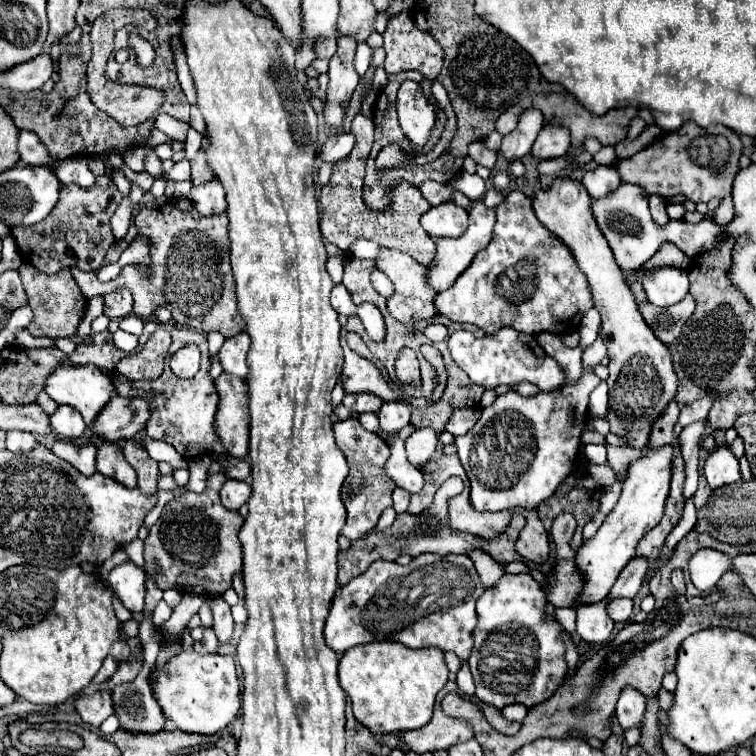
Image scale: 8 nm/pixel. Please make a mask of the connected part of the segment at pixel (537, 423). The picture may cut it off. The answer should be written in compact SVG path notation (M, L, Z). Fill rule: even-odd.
M600 331L597 341L583 351L583 373L575 385L531 397L507 391L491 407L481 409L481 417L469 433L455 437L457 455L471 481L471 503L477 511L503 511L509 507L535 509L569 477L577 453L583 447L581 433L587 429L589 393L601 383L593 367L603 357L607 357L607 349Z

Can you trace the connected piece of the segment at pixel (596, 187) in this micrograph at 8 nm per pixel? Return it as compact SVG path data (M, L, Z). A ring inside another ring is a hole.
M597 167L593 171L587 171L583 175L581 183L585 185L587 193L593 199L599 199L599 197L605 197L607 193L615 191L617 185L621 183L621 177L619 177L615 167Z

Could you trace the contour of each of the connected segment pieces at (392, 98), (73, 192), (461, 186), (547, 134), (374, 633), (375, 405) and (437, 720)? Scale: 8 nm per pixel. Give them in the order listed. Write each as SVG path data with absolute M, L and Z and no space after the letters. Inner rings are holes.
M403 71L403 73L389 75L389 83L387 83L387 87L381 91L379 101L377 101L377 105L375 105L377 111L373 111L375 143L377 143L377 145L373 145L373 147L379 147L379 143L385 143L385 139L383 139L383 135L385 135L383 129L385 129L385 127L397 127L397 123L399 123L399 121L397 121L397 109L395 109L397 89L399 89L399 85L401 85L403 81L407 81L407 79L421 83L425 97L429 95L429 89L427 89L427 87L429 87L429 81L427 81L425 77L421 77L421 73L417 73L417 71Z
M65 185L61 197L41 223L31 227L11 227L19 249L29 249L29 259L45 259L45 273L57 273L63 267L81 267L83 271L97 271L105 265L105 253L115 243L109 219L121 203L117 187L79 187Z
M461 171L459 177L453 181L453 189L465 193L471 201L479 201L485 193L485 181L479 175L469 175Z
M543 127L533 143L533 157L537 159L559 159L569 149L569 133L561 127Z
M425 553L407 567L375 561L365 573L337 589L325 625L325 641L337 653L373 641L399 641L411 649L439 647L453 651L467 661L477 625L475 603L483 591L485 585L481 585L473 561L465 555Z
M357 393L357 395L345 395L343 405L347 409L359 411L359 413L365 413L365 411L377 413L377 409L381 409L383 401L377 395L371 395L371 393Z
M443 689L437 695L433 719L425 727L413 729L413 731L405 731L405 733L399 733L397 735L407 745L409 751L419 753L419 755L433 753L433 751L439 751L439 749L445 749L447 751L451 745L469 741L473 737L473 729L471 729L471 725L467 721L447 717L441 711L441 699L443 699L443 695L447 691L449 689Z

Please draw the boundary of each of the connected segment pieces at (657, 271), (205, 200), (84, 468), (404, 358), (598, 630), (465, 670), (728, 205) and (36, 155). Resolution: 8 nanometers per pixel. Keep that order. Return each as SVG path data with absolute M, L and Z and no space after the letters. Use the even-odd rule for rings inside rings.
M679 265L647 267L641 277L641 285L649 303L657 307L671 307L689 293L689 269Z
M217 179L203 183L199 187L193 187L189 193L189 201L193 201L195 209L203 217L211 217L217 213L227 211L227 201L225 201L225 191Z
M55 441L51 451L57 457L71 463L73 467L77 467L83 475L93 475L95 473L95 451L97 451L95 445L77 447L77 445L71 445L69 441Z
M403 349L397 363L395 363L395 369L397 369L397 377L401 383L407 383L415 389L421 389L421 373L419 373L419 361L417 361L417 355L413 349Z
M609 599L597 605L585 605L577 609L577 633L587 643L605 643L609 639L615 623L605 611L607 603Z
M465 663L461 667L461 671L457 673L457 685L459 685L459 691L465 693L465 695L473 695L473 691L475 691L475 683L473 683L471 671L469 671L469 667Z
M727 197L727 199L723 199L721 205L713 211L713 221L715 221L717 225L725 227L725 225L729 225L729 223L733 221L733 217L735 217L733 203L731 203L731 197Z
M19 131L19 139L17 139L17 149L21 153L21 163L23 165L41 165L41 163L49 163L49 155L45 153L47 149L41 145L39 137L33 135L31 131Z

